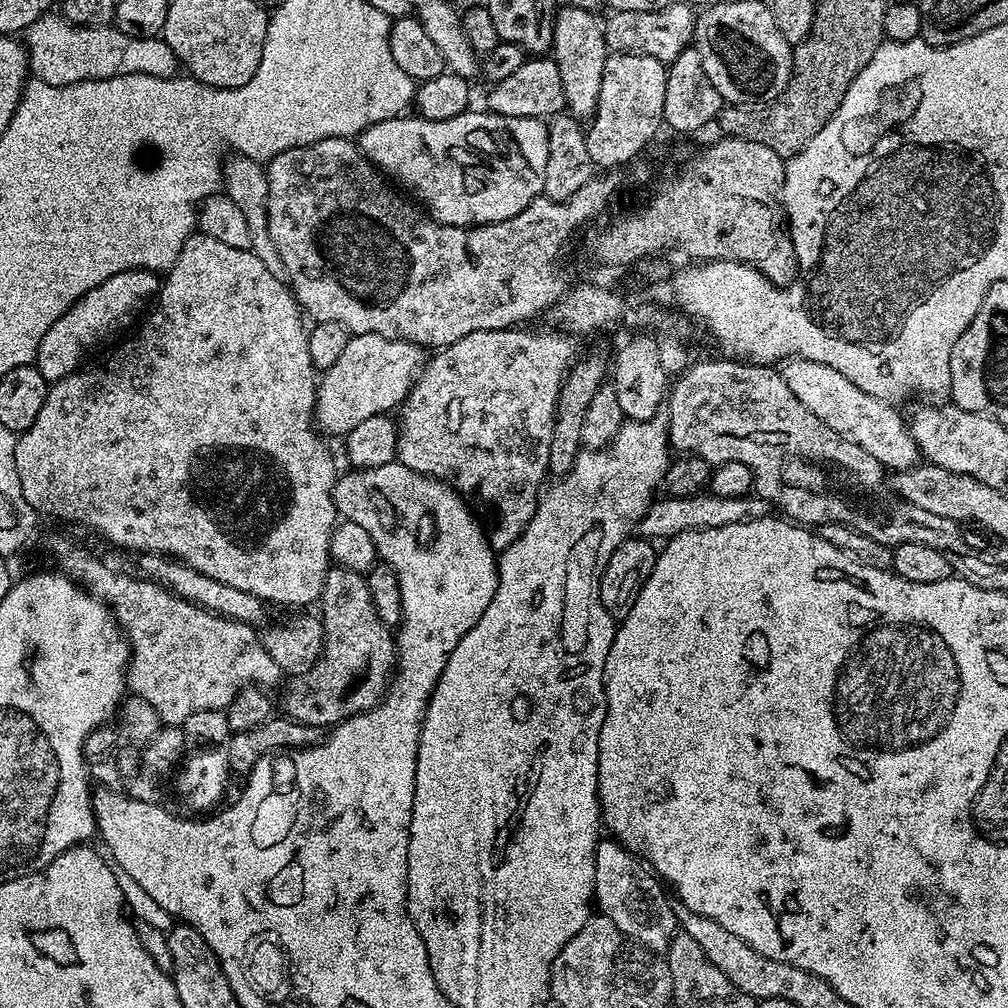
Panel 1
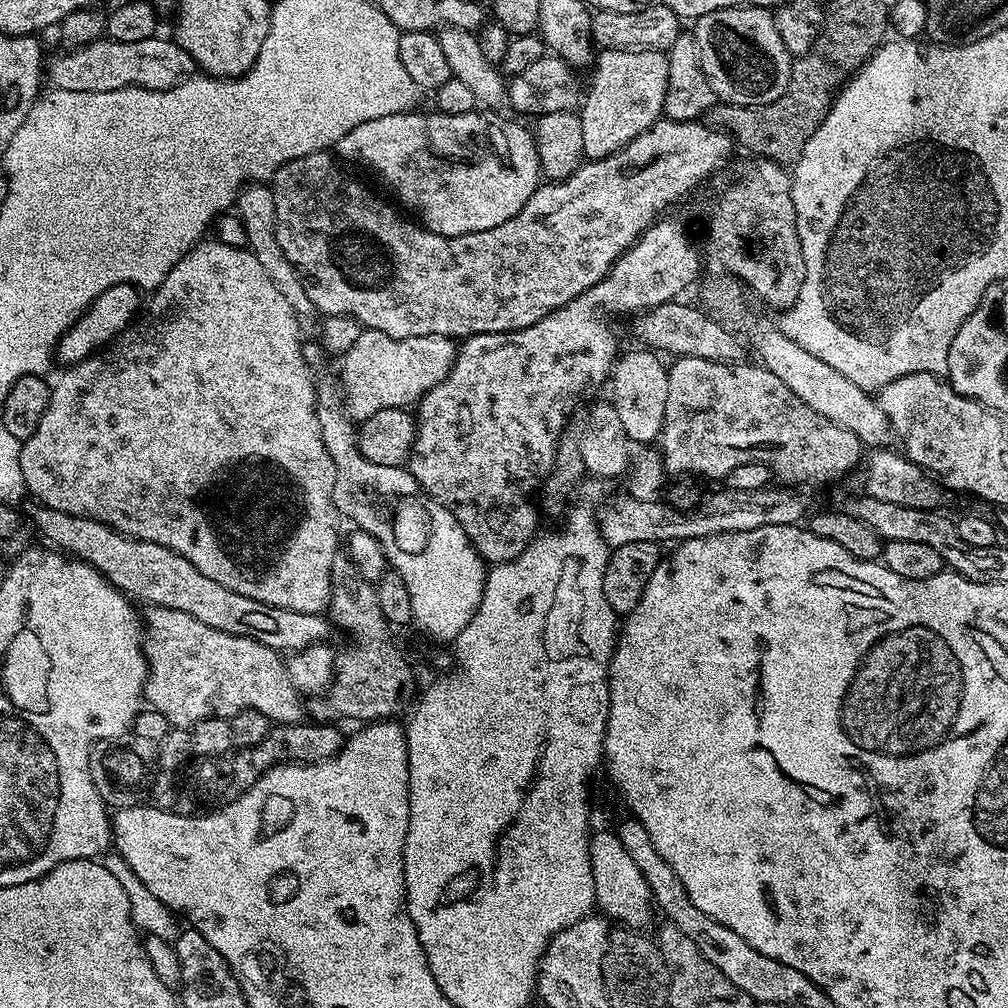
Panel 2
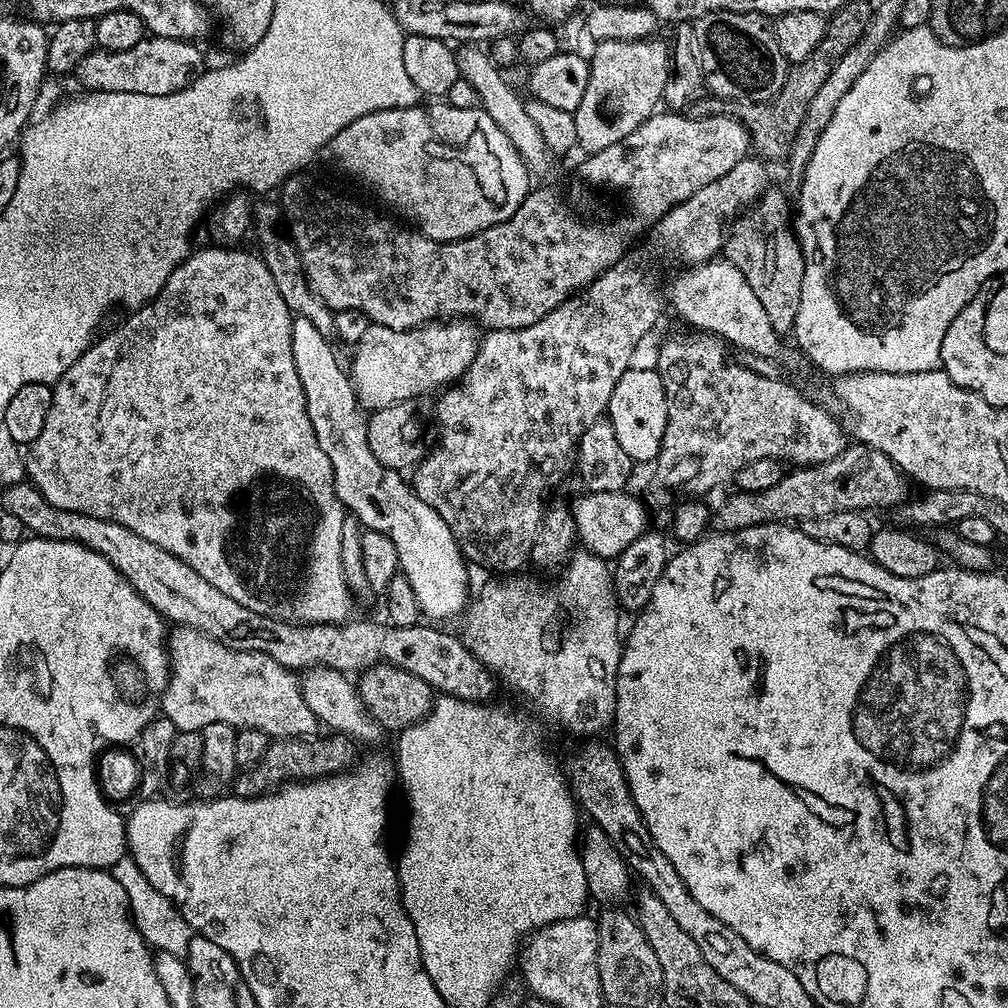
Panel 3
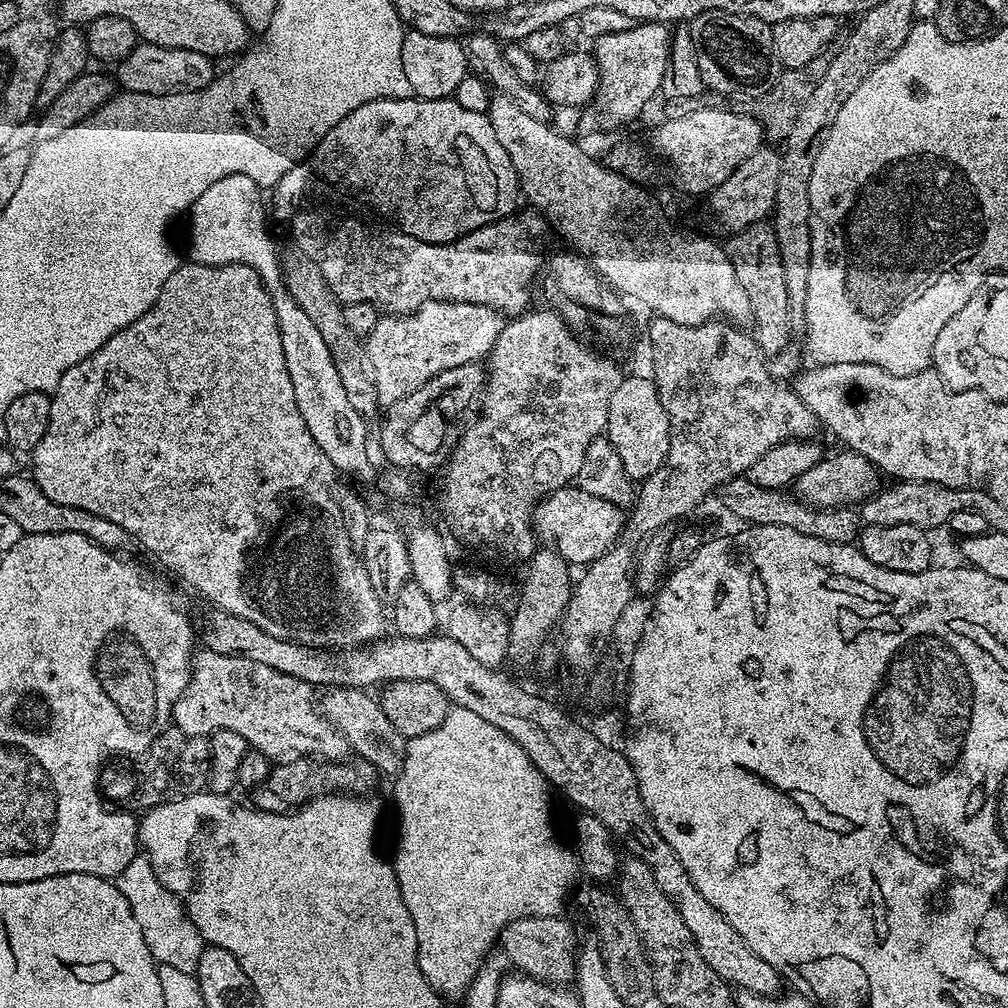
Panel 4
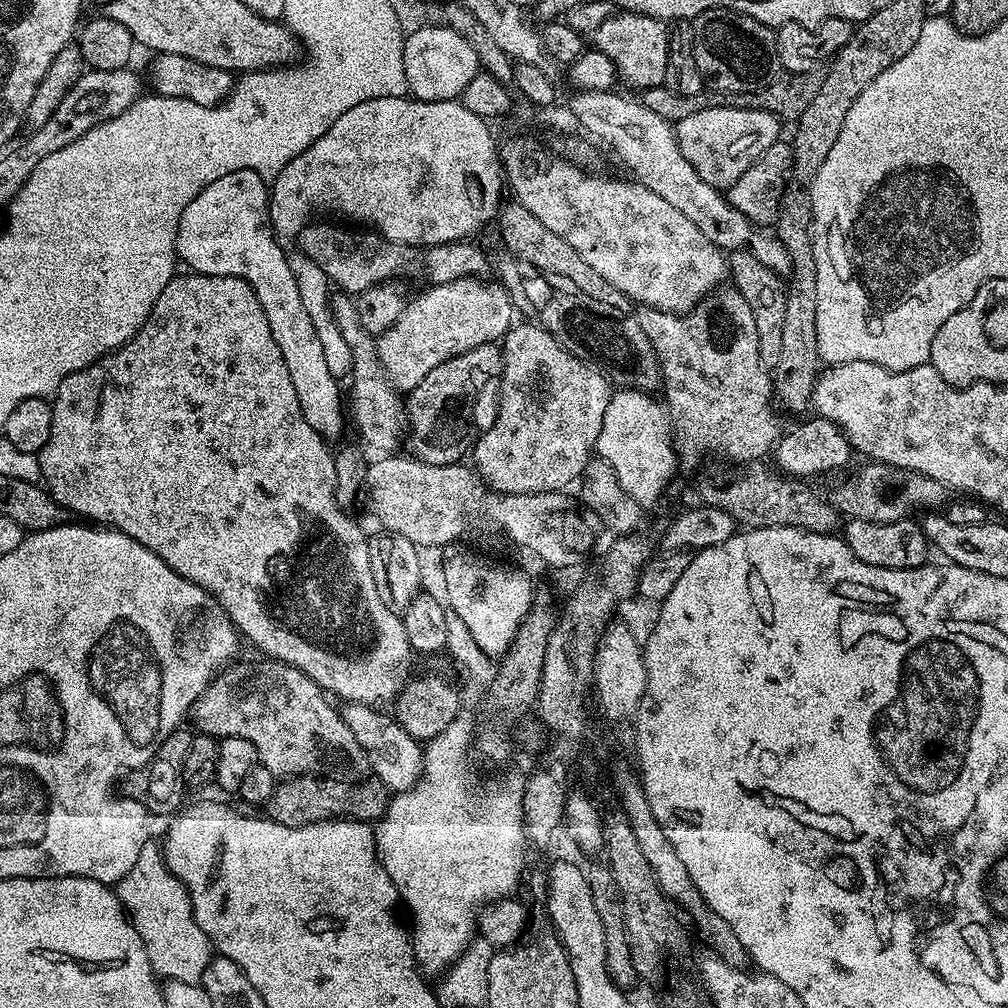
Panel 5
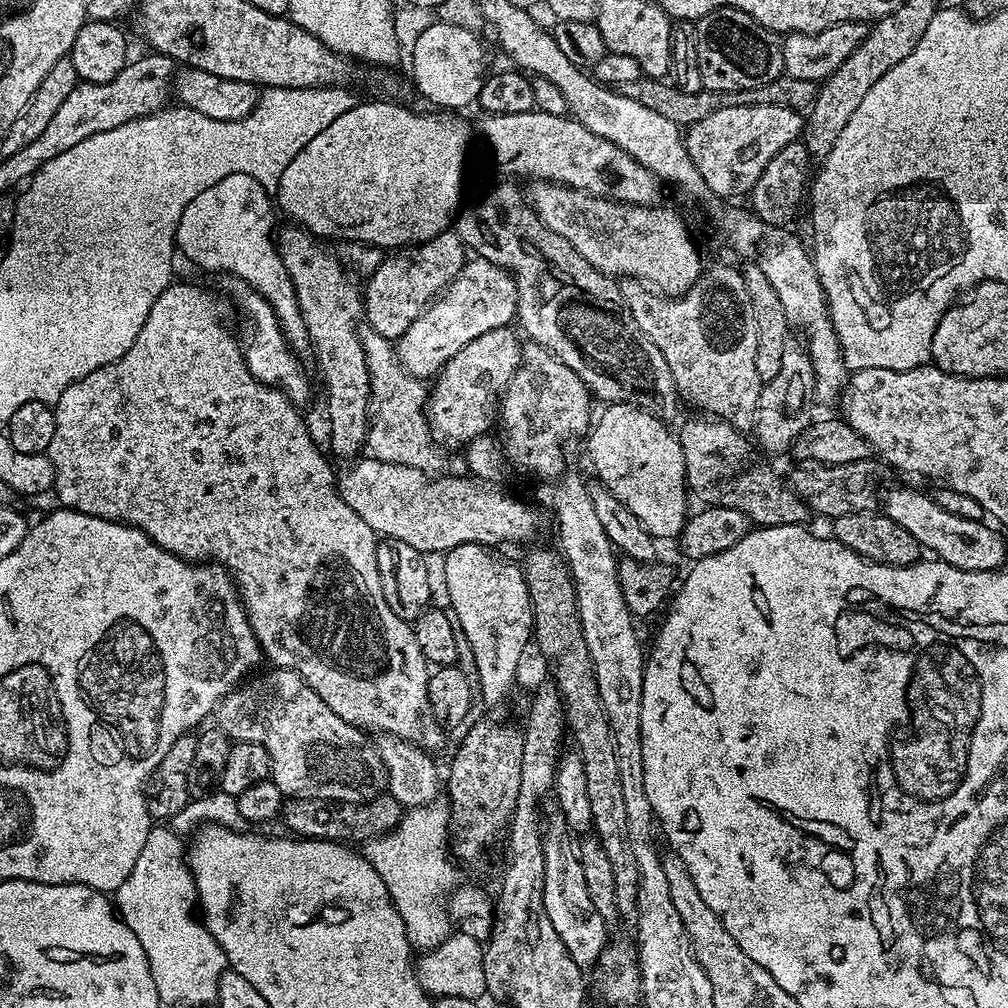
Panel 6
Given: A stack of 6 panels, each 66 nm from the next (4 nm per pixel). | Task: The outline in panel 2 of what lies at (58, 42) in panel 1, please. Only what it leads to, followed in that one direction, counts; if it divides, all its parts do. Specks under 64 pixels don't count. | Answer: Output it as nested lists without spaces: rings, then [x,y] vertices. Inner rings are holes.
[[[159,35],[142,42],[118,42],[101,38],[83,44],[81,48],[64,50],[61,56],[47,57],[46,76],[52,79],[52,88],[78,90],[79,92],[105,92],[123,88],[170,90],[197,71],[196,64],[178,46],[175,39],[160,40]]]

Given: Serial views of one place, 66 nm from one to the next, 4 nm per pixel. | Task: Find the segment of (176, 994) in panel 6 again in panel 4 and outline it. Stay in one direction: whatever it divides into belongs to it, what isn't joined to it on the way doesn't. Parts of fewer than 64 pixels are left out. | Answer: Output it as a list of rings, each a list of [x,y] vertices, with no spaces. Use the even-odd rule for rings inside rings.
[[[136,855],[130,866],[126,866],[126,870],[122,870],[119,876],[115,877],[114,882],[122,890],[126,902],[130,902],[130,910],[138,922],[138,927],[142,929],[142,938],[146,938],[146,946],[156,959],[157,965],[165,964],[174,966],[174,970],[195,973],[198,958],[206,942],[184,911],[182,901],[173,892],[166,890],[166,886],[162,886],[147,856]]]

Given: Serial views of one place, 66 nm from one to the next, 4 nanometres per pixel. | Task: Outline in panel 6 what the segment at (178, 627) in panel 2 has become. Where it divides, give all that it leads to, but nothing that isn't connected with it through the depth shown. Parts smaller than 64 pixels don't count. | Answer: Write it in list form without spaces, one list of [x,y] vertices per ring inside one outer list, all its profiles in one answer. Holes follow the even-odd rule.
[[[275,666],[267,670],[269,672],[261,676],[245,679],[220,699],[214,713],[215,727],[223,730],[233,742],[245,740],[266,746],[266,754],[272,759],[270,778],[278,786],[281,797],[366,804],[381,795],[388,783],[388,775],[382,758],[376,753],[375,743],[367,740],[361,729],[338,718],[338,714],[334,714],[334,710],[330,710],[330,706],[326,706],[326,702],[322,702],[296,672]]]

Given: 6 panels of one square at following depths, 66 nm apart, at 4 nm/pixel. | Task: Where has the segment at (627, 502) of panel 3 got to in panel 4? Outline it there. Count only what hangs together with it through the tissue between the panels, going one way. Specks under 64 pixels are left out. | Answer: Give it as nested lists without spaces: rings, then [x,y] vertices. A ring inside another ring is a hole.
[[[577,486],[558,488],[536,505],[534,527],[545,545],[554,546],[569,565],[593,564],[606,550],[613,548],[624,531],[626,512],[623,507],[604,498],[592,497]]]

